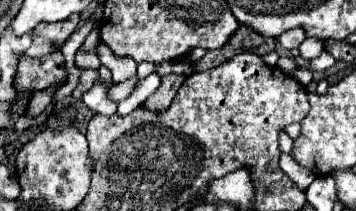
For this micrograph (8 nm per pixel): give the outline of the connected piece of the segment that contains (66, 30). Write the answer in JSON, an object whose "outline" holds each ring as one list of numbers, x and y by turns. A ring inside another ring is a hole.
{"outline":[[71,16,63,22,55,22,55,24,49,24,49,26,39,26,39,30,35,30,33,36,33,44,31,48,27,50,25,56,29,58,41,58,49,52,55,52,63,46,63,42,77,30,77,24,79,24,79,16]]}

